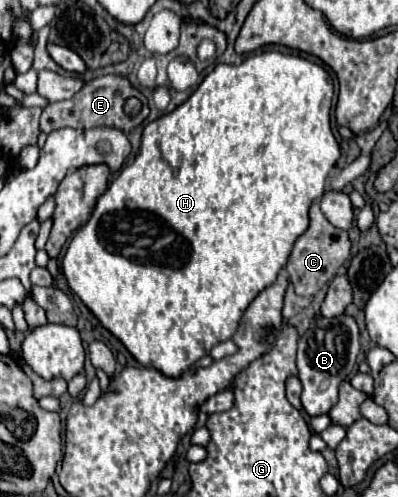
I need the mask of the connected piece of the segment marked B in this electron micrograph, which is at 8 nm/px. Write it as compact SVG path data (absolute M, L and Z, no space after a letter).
M343 313L339 317L319 317L299 339L297 369L299 369L299 379L303 383L301 403L307 415L327 413L337 403L337 387L341 381L349 377L349 373L355 367L355 359L361 351L359 337L361 335L357 321L351 315Z

